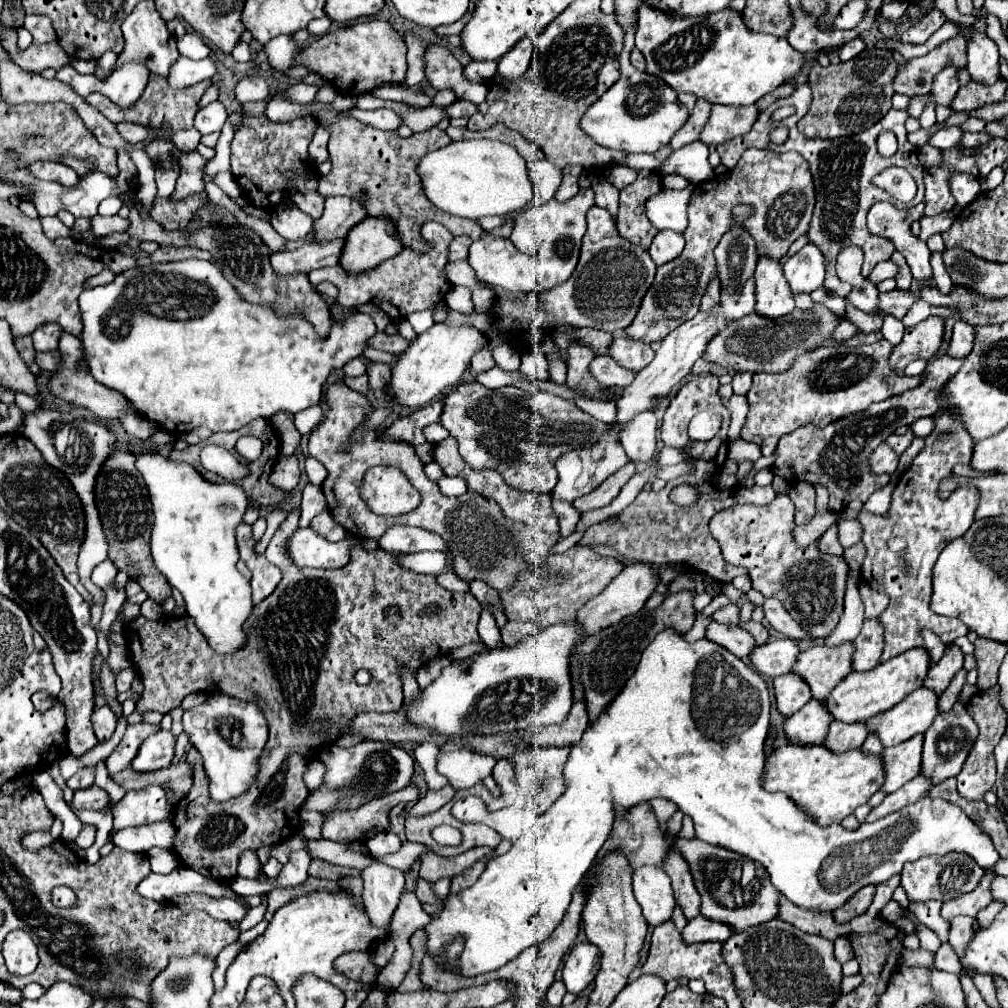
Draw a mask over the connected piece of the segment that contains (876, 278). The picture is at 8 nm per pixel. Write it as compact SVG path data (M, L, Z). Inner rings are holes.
M891 260L881 262L879 266L875 266L875 268L871 270L871 282L873 282L873 284L877 284L877 282L881 282L881 280L895 278L895 276L897 276L897 272L899 272L899 266L897 266L895 262L891 262Z

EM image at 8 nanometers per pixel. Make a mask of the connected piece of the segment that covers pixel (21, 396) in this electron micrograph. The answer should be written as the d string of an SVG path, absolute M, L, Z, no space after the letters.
M23 392L15 393L15 403L24 413L33 412L41 406L33 397Z

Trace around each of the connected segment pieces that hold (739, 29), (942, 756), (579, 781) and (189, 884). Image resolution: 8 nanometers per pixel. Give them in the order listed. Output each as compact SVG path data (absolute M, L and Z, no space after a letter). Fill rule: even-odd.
M641 4L639 26L635 34L635 48L639 48L647 60L645 72L661 78L677 94L691 92L697 98L703 98L711 104L723 104L723 106L751 106L761 96L773 92L783 82L795 78L803 68L803 54L791 48L785 38L747 32L741 20L741 14L727 8L697 20L665 20L663 12L649 8L647 4Z
M955 702L949 712L943 712L937 716L937 720L933 720L923 738L925 742L923 742L919 774L925 776L931 782L931 786L937 786L943 780L953 778L961 772L965 756L969 754L973 740L977 740L977 724L973 724L973 718L965 712L965 706L961 702Z
M661 632L661 636L645 648L635 674L621 690L621 696L609 704L609 712L585 730L581 742L571 746L565 764L567 792L555 801L549 812L545 812L535 832L523 834L513 842L507 854L489 860L487 870L473 886L449 894L443 900L441 912L431 914L431 922L423 928L427 934L425 952L437 956L437 962L449 968L449 972L473 978L501 968L525 948L545 940L545 936L549 936L549 932L561 922L569 908L573 888L579 886L583 874L591 868L593 858L607 840L615 816L613 804L631 808L633 804L649 802L653 798L675 802L683 814L693 818L699 840L759 860L771 874L773 886L787 900L809 910L839 908L859 888L885 882L893 874L899 874L907 860L919 860L933 854L945 856L949 852L963 852L981 868L993 866L999 860L991 838L973 824L957 804L941 798L925 796L877 822L863 822L859 830L851 832L841 824L821 828L813 824L811 816L797 810L785 794L765 792L759 780L765 764L769 704L769 690L763 678L737 656L725 652L725 648L717 648L717 644L709 644L705 638L689 644L683 636ZM457 938L465 940L463 952L457 956L455 964L449 964L445 946Z
M175 868L171 874L149 874L137 888L141 896L151 900L169 900L177 894L189 894L189 892L205 892L207 896L225 896L239 902L243 908L249 908L249 904L231 890L231 886L225 886L215 880L205 880L199 872L193 872L191 868Z

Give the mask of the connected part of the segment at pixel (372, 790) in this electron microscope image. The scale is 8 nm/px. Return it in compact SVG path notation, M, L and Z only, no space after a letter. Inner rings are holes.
M359 742L349 748L331 744L321 748L319 754L321 762L325 764L323 786L309 792L299 810L315 810L321 814L355 810L371 802L371 798L375 800L391 792L403 790L413 776L413 758L403 748L397 748L389 742Z

